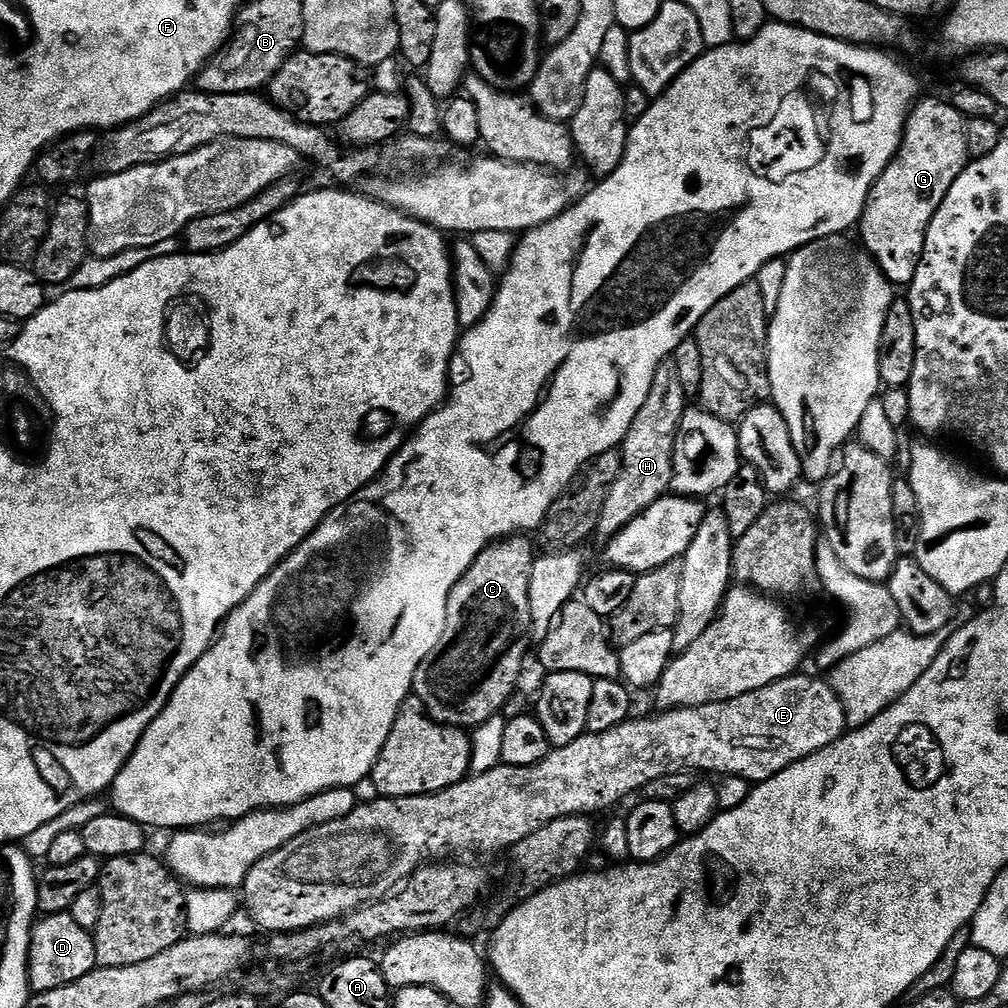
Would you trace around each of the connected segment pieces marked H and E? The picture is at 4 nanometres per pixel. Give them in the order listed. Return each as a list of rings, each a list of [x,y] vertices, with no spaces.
[[[671,359],[664,360],[654,374],[654,382],[650,386],[650,394],[646,394],[642,410],[638,410],[624,439],[620,452],[622,468],[602,506],[602,514],[596,527],[599,535],[604,535],[604,538],[616,536],[618,530],[622,530],[650,506],[654,506],[654,502],[669,495],[672,487],[672,455],[676,449],[676,432],[680,428],[680,419],[684,417],[685,411],[686,397],[682,385],[678,383],[678,370]]]
[[[793,674],[787,676],[770,686],[762,686],[762,690],[754,690],[750,694],[742,694],[738,698],[730,698],[729,700],[714,702],[713,704],[703,704],[697,708],[671,708],[661,711],[659,713],[661,716],[652,716],[649,720],[629,718],[624,723],[614,726],[606,732],[585,734],[579,736],[574,742],[570,742],[570,746],[552,748],[546,759],[534,766],[515,768],[509,764],[501,764],[499,768],[469,775],[467,778],[459,780],[454,786],[450,786],[441,792],[430,792],[427,796],[381,798],[379,800],[371,800],[368,804],[357,803],[355,810],[350,814],[346,814],[346,818],[338,818],[334,822],[328,822],[322,826],[306,830],[306,834],[298,834],[298,838],[286,842],[286,846],[282,846],[274,854],[259,860],[250,870],[248,877],[244,879],[242,885],[243,907],[245,909],[248,907],[248,912],[252,915],[253,922],[258,927],[265,928],[268,934],[299,932],[301,928],[315,928],[318,924],[327,924],[330,920],[339,920],[341,916],[347,916],[349,912],[354,912],[366,904],[374,904],[386,896],[393,895],[419,868],[423,868],[429,862],[443,861],[445,858],[451,857],[448,856],[451,852],[500,852],[503,848],[504,851],[510,850],[515,844],[522,842],[522,838],[534,834],[534,830],[554,822],[554,818],[583,816],[585,814],[593,814],[592,812],[600,812],[603,808],[612,808],[619,800],[624,800],[627,796],[634,795],[635,792],[637,795],[647,784],[654,782],[654,778],[662,778],[663,776],[678,774],[679,772],[691,772],[693,774],[717,772],[717,777],[720,778],[740,776],[749,782],[759,782],[774,778],[774,774],[786,770],[794,762],[805,760],[810,754],[814,754],[818,750],[822,750],[826,746],[833,744],[836,740],[839,740],[841,736],[845,735],[846,729],[849,727],[842,702],[838,698],[838,694],[834,694],[831,683],[827,679],[817,678],[815,675],[812,675],[813,677],[800,675]]]

